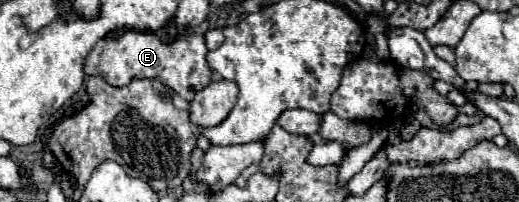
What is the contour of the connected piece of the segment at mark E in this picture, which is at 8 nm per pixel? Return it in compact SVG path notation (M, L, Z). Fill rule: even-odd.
M124 30L122 36L104 36L90 50L84 60L86 76L102 76L110 86L128 86L134 78L156 78L170 86L184 100L192 100L196 92L208 86L214 78L212 68L206 62L206 42L204 34L180 34L174 42L162 42L154 32Z

